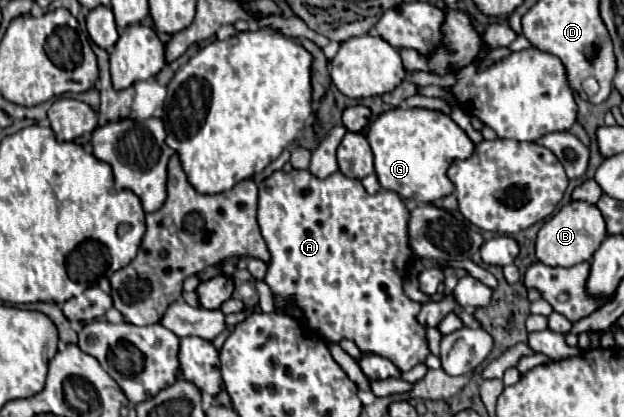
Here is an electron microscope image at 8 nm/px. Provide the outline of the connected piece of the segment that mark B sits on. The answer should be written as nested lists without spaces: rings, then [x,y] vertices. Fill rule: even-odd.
[[[573,200],[565,204],[553,218],[549,218],[541,230],[537,232],[535,242],[535,254],[537,260],[547,266],[575,266],[579,262],[591,260],[595,250],[601,246],[601,242],[607,238],[607,226],[603,222],[603,216],[595,204]]]

